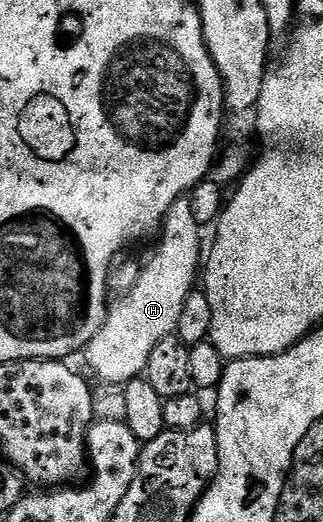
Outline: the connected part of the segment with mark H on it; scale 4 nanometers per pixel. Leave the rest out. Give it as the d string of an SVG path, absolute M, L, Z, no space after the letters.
M190 196L180 197L164 216L160 242L156 254L141 268L138 283L128 293L119 294L109 304L108 314L94 339L86 347L88 365L108 385L123 387L135 377L141 376L150 359L150 351L160 340L175 334L178 318L186 295L197 288L202 273L202 249L200 253L202 227L190 212Z

